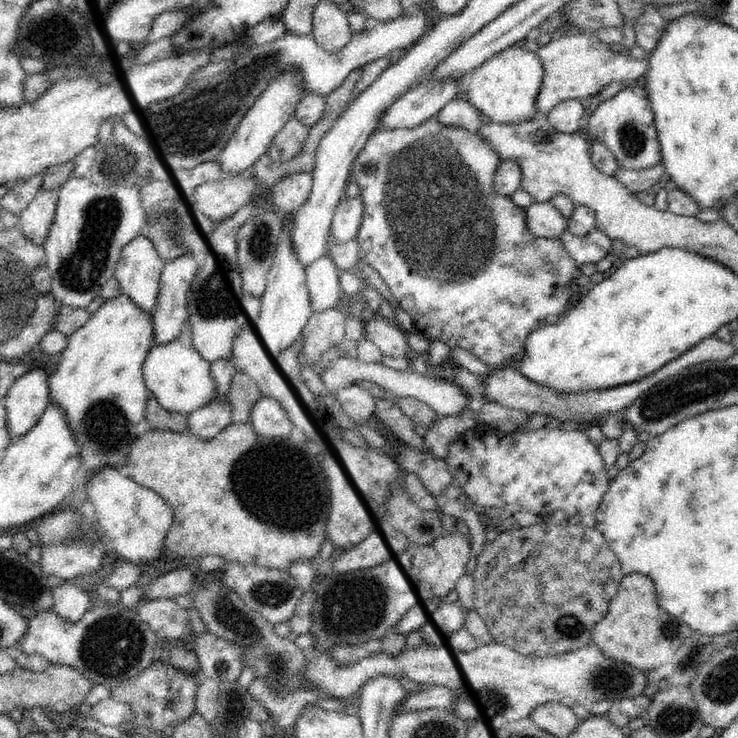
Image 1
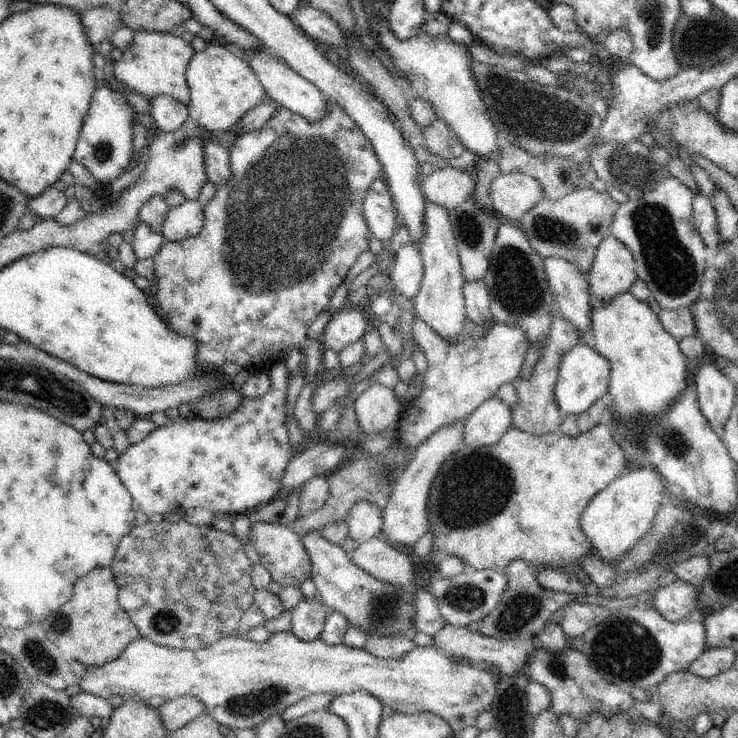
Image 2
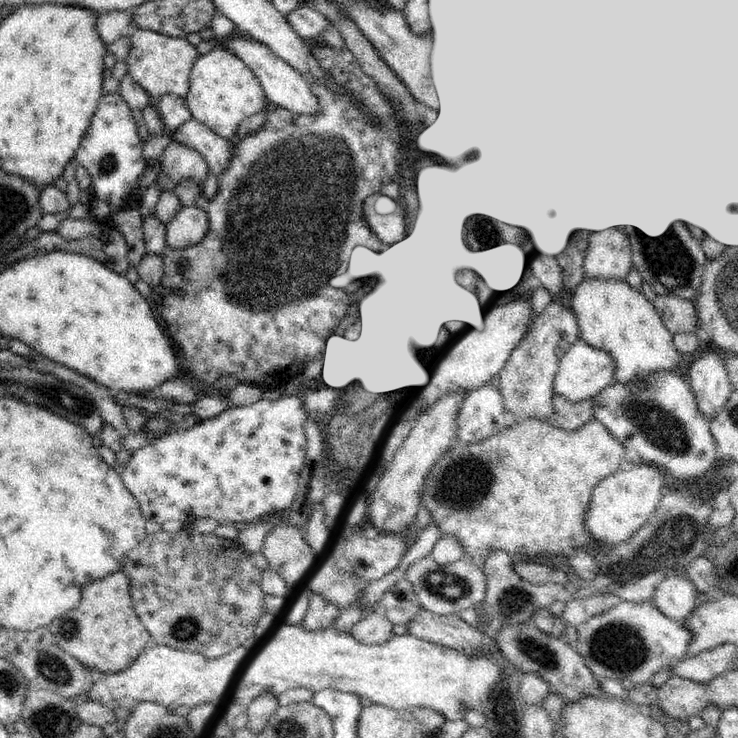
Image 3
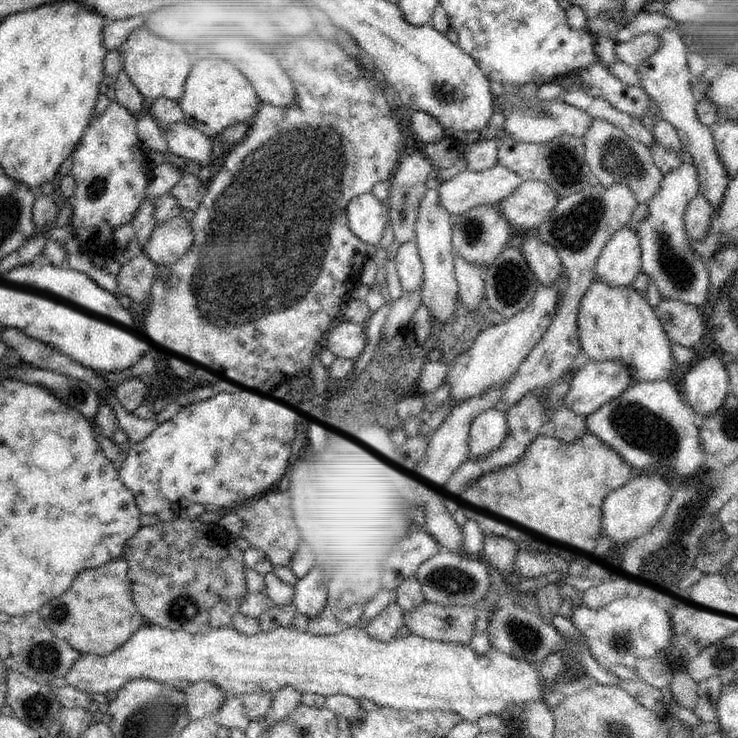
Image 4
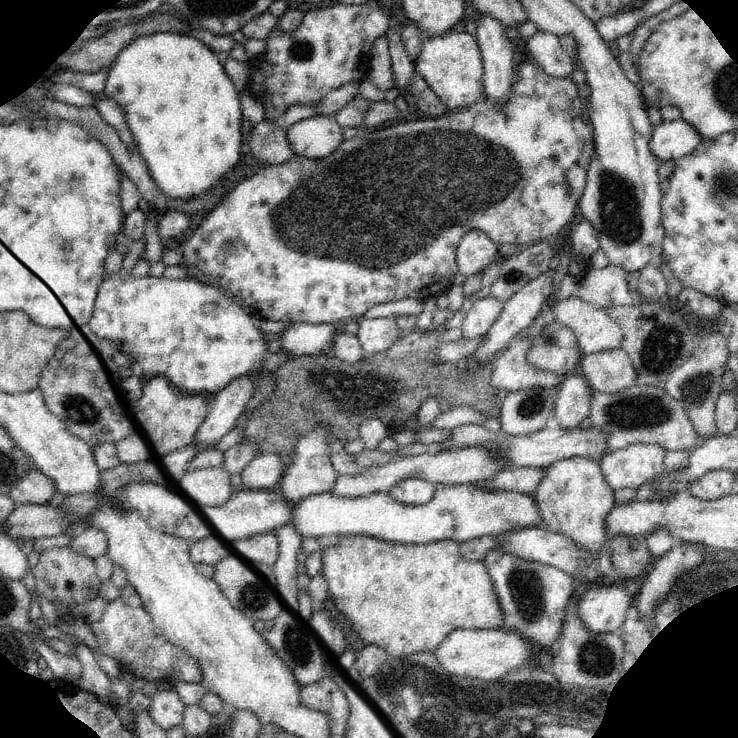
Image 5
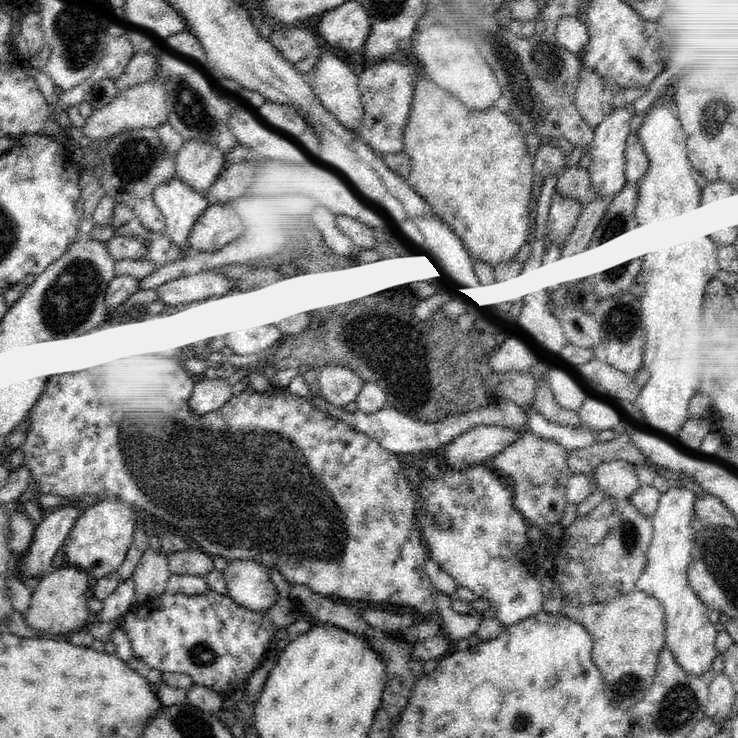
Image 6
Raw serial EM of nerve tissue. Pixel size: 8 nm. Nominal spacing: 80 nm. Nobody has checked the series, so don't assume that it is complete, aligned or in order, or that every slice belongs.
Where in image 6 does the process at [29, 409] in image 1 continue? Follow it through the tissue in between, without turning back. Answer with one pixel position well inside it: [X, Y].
[347, 26]

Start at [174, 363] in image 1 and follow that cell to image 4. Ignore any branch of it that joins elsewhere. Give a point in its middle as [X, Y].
[596, 383]

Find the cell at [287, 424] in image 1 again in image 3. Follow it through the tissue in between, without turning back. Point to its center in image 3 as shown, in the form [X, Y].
[483, 413]

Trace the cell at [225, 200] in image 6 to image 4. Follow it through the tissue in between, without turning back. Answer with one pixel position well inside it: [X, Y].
[546, 262]

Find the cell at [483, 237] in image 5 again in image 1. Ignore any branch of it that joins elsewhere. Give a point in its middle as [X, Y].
[344, 224]

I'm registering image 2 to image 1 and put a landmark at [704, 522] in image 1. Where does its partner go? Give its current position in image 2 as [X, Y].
[25, 518]

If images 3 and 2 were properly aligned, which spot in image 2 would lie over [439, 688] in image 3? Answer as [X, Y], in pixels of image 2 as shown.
[451, 696]

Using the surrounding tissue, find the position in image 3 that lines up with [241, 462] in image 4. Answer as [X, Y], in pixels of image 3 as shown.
[249, 477]

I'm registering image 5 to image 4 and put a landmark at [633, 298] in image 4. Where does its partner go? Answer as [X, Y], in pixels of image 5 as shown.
[609, 504]

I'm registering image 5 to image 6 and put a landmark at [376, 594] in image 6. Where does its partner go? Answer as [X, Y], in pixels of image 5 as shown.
[210, 220]

